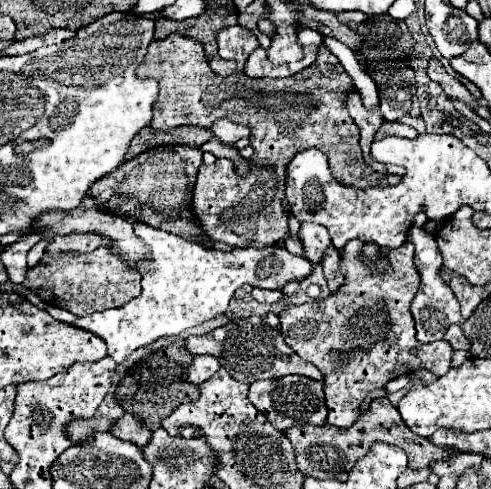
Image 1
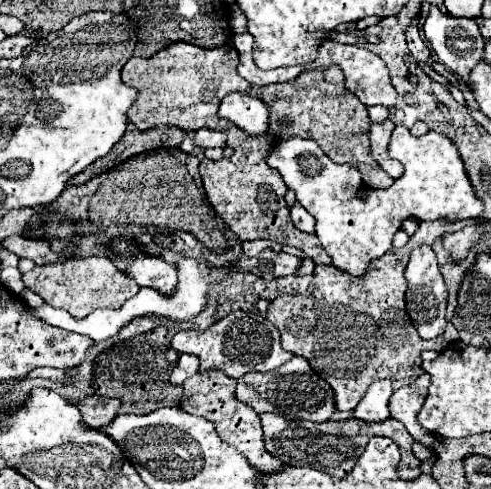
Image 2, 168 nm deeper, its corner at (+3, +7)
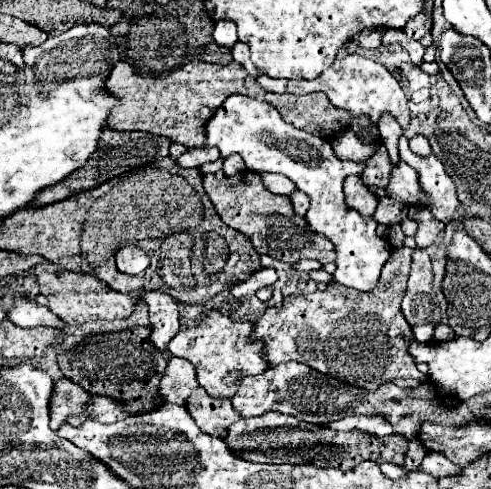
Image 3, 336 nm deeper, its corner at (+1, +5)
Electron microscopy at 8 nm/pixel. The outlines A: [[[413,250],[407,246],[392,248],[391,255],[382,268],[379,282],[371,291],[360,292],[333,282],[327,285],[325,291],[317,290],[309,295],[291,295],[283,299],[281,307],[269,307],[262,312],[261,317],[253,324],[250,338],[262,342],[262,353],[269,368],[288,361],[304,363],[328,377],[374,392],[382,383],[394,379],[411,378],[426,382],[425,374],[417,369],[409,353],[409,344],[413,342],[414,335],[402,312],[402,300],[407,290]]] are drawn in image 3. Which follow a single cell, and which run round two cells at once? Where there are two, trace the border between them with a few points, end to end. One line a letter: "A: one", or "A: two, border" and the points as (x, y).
A: one

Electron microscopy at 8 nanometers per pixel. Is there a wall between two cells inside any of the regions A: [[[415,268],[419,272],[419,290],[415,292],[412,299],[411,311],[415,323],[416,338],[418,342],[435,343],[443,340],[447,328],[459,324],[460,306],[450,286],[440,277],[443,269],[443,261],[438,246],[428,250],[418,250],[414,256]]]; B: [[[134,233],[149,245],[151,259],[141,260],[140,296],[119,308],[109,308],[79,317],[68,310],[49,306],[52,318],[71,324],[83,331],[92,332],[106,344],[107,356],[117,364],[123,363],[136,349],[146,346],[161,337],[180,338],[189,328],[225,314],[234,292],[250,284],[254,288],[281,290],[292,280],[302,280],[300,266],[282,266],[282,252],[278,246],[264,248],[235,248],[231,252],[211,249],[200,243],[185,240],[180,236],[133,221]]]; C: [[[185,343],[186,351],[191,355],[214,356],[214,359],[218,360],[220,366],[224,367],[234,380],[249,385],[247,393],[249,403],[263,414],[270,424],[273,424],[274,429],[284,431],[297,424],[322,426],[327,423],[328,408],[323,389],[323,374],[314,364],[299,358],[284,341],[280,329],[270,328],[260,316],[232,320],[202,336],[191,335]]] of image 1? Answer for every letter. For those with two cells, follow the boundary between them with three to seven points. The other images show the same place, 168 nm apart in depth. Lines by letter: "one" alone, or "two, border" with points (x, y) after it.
A: one
B: one
C: two, border (322, 381), (300, 374), (288, 374), (270, 379), (257, 379), (248, 384)

